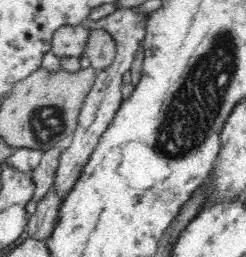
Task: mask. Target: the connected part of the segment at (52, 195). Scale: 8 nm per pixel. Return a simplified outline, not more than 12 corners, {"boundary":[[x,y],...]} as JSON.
{"boundary":[[56,182],[28,216],[28,236],[46,240],[58,220]]}

